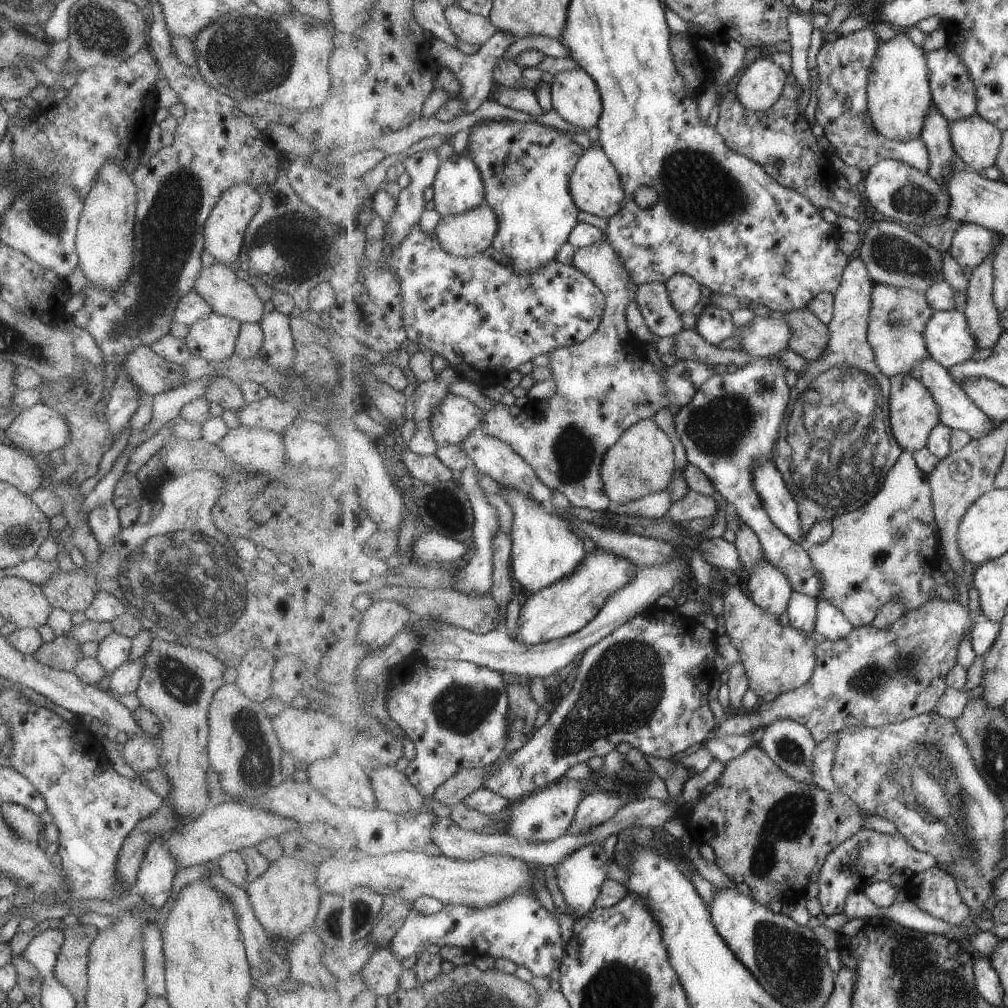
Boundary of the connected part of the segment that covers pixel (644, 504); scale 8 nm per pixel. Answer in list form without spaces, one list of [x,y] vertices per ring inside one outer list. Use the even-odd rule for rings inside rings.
[[[665,489],[641,498],[641,500],[629,502],[629,504],[612,503],[608,511],[613,514],[629,514],[635,518],[662,519],[667,516],[672,503],[671,494],[668,489]]]

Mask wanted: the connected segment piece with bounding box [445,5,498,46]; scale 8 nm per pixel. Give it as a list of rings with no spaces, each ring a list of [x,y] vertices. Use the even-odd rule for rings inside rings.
[[[457,5],[447,7],[445,16],[449,20],[453,32],[457,34],[460,40],[469,44],[481,46],[498,31],[490,18],[473,14]]]

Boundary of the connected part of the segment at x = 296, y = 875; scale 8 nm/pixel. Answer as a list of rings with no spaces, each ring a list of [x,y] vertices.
[[[283,855],[269,863],[261,876],[247,883],[244,888],[249,904],[264,932],[271,938],[293,942],[299,934],[313,927],[323,892],[315,886],[315,865]]]

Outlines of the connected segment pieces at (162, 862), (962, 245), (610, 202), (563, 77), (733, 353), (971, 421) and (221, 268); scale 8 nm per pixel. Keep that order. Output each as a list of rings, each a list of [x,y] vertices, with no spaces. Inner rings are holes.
[[[159,836],[147,846],[134,886],[134,893],[155,910],[160,909],[169,898],[173,878],[179,870],[176,862],[167,854],[163,839]]]
[[[962,223],[961,228],[955,232],[953,246],[950,248],[951,256],[963,268],[971,271],[985,262],[985,258],[993,250],[993,231],[977,223]]]
[[[598,143],[582,154],[582,160],[571,175],[570,190],[580,210],[601,218],[614,217],[626,202],[626,187],[622,182],[622,175],[607,156],[606,150]]]
[[[584,68],[565,70],[553,76],[554,110],[584,132],[597,127],[603,114],[602,91]]]
[[[683,329],[675,336],[672,352],[678,360],[699,360],[707,364],[734,365],[737,368],[747,366],[753,358],[744,348],[719,348],[705,340],[697,329]]]
[[[932,357],[919,362],[915,366],[915,370],[911,372],[911,376],[918,378],[931,389],[931,394],[934,394],[935,402],[940,406],[939,416],[943,423],[949,425],[952,429],[961,429],[973,434],[973,438],[984,437],[992,430],[993,419],[989,418],[967,394],[966,390],[956,381],[950,374],[950,371],[945,368],[940,362],[937,362]]]
[[[215,261],[207,268],[201,268],[199,276],[195,278],[192,288],[212,308],[213,312],[221,316],[228,316],[241,324],[257,324],[264,315],[263,301],[255,294],[253,287],[235,276],[233,267]]]

